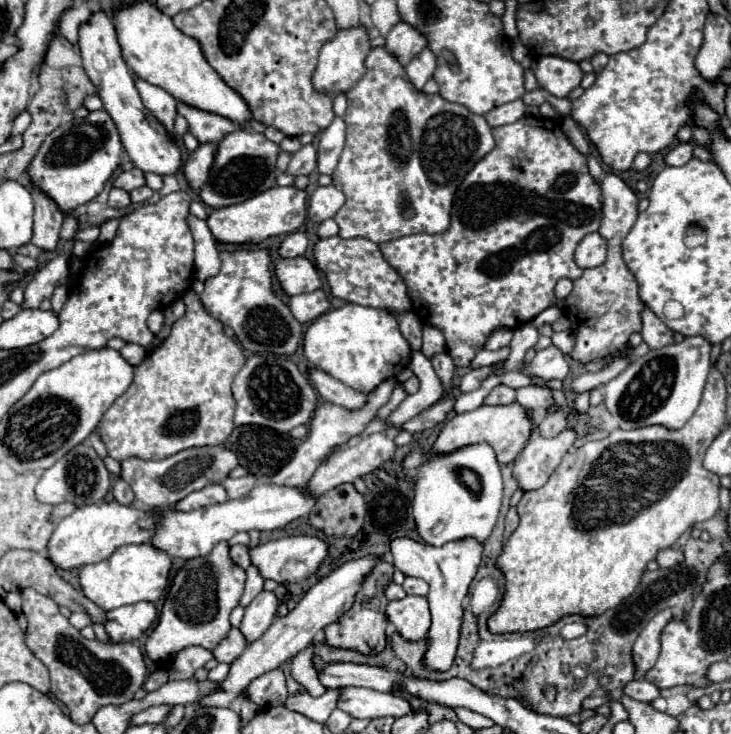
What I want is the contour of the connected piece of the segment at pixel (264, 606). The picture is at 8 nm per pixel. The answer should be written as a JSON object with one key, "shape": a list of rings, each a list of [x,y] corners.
{"shape":[[[259,592],[255,600],[245,608],[245,616],[241,622],[241,632],[247,638],[247,642],[257,640],[273,622],[279,608],[279,600],[275,592]]]}

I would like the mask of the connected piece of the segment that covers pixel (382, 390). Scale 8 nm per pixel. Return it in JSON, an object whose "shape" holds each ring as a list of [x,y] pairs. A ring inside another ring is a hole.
{"shape":[[[389,378],[389,380],[383,380],[373,392],[367,394],[367,402],[363,408],[359,410],[347,410],[343,406],[337,406],[337,404],[331,404],[331,402],[321,402],[311,418],[311,424],[309,424],[309,434],[307,438],[301,442],[301,446],[297,448],[295,456],[291,458],[291,464],[287,464],[287,468],[283,468],[283,472],[277,472],[275,476],[271,476],[269,482],[273,484],[307,484],[311,480],[311,476],[315,474],[315,470],[327,462],[327,458],[333,454],[333,450],[341,444],[345,444],[351,436],[363,432],[367,428],[367,424],[377,416],[377,410],[387,404],[393,388],[395,388],[395,378]]]}

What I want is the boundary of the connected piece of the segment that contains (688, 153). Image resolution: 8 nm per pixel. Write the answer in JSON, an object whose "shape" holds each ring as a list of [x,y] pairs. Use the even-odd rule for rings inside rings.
{"shape":[[[679,142],[665,154],[665,164],[667,166],[683,166],[683,164],[687,164],[687,160],[691,160],[691,156],[693,156],[691,144]]]}

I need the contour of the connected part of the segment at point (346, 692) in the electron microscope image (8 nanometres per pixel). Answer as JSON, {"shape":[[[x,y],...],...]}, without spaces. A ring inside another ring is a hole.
{"shape":[[[343,688],[343,700],[339,700],[339,708],[353,718],[401,718],[411,714],[411,704],[397,694],[375,692],[371,688]]]}

